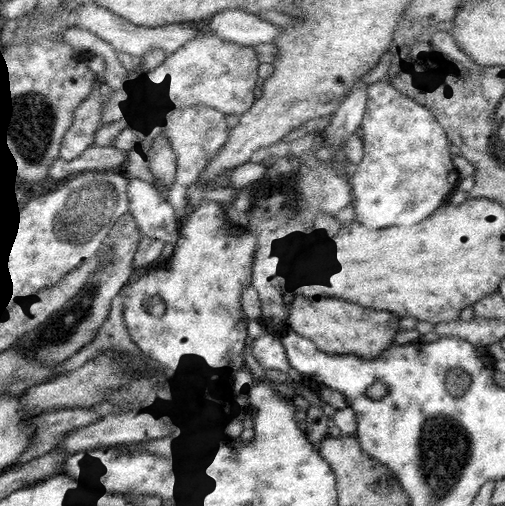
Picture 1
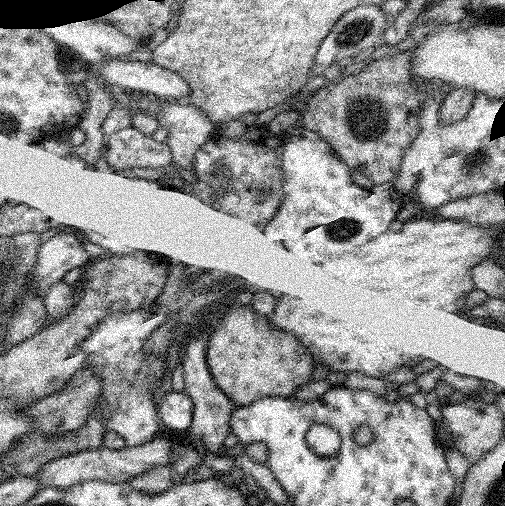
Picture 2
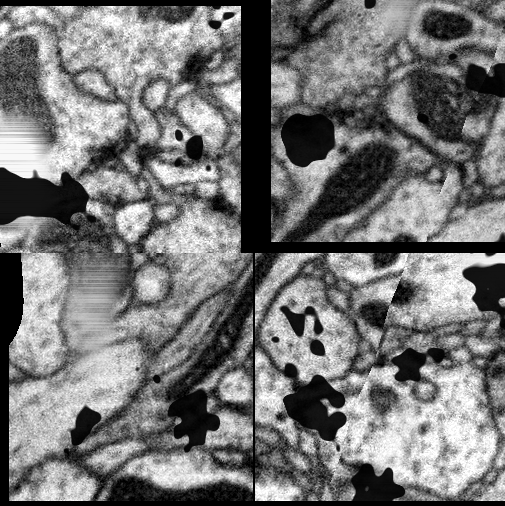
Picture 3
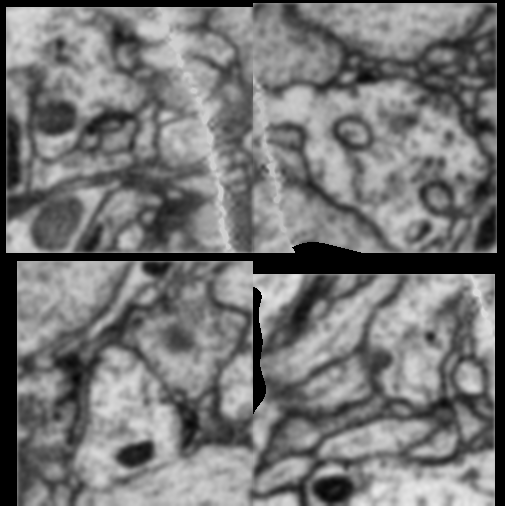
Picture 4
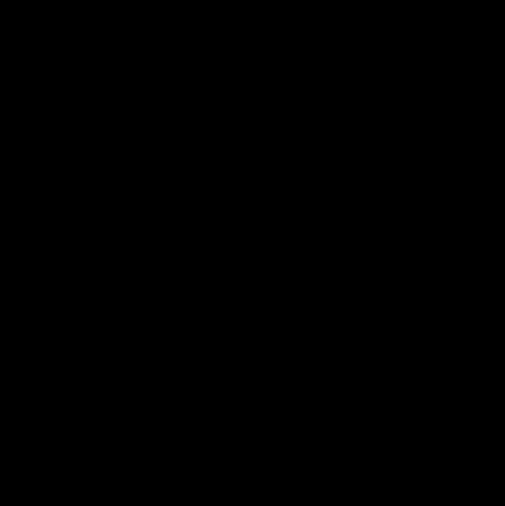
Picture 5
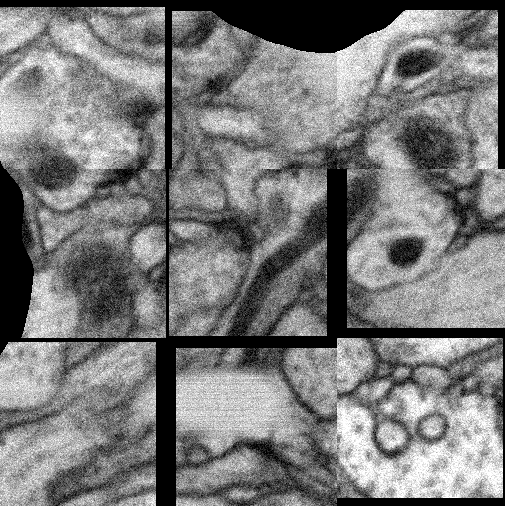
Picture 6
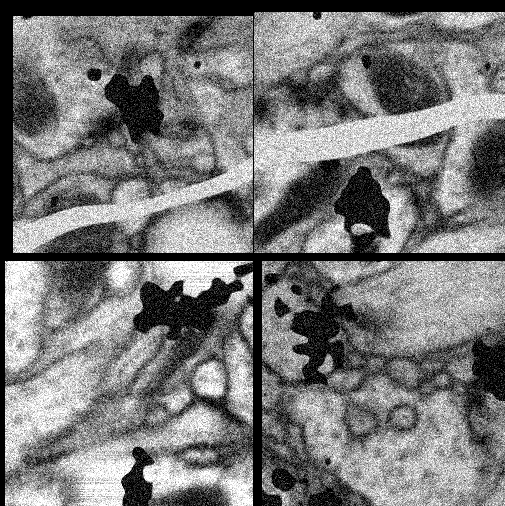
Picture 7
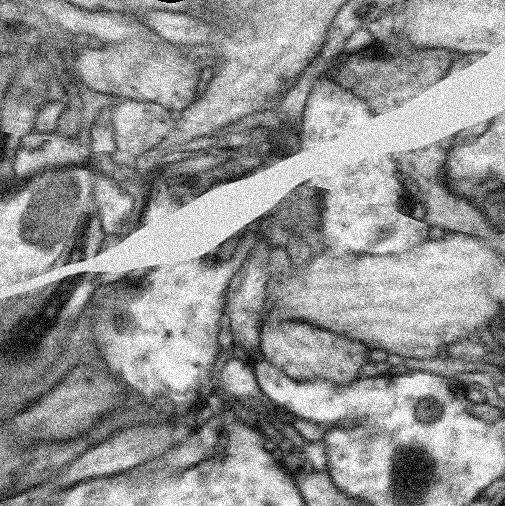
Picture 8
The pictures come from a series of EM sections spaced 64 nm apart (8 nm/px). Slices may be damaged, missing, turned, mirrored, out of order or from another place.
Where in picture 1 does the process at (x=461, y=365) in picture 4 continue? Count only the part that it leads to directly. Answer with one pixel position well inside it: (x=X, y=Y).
(x=269, y=352)

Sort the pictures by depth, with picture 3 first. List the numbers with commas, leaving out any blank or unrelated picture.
3, 7, 6, 2, 4, 8, 1

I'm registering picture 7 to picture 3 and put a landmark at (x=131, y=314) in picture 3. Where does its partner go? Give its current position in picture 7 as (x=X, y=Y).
(x=104, y=311)

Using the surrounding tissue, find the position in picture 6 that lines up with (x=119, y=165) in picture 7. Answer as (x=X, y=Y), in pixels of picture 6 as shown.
(x=138, y=211)

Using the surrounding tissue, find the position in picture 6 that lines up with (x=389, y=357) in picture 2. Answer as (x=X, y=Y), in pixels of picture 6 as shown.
(x=457, y=346)

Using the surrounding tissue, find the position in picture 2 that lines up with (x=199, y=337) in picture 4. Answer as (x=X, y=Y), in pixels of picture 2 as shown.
(x=387, y=118)

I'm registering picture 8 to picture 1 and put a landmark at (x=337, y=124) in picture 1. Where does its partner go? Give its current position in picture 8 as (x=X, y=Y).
(x=277, y=120)

